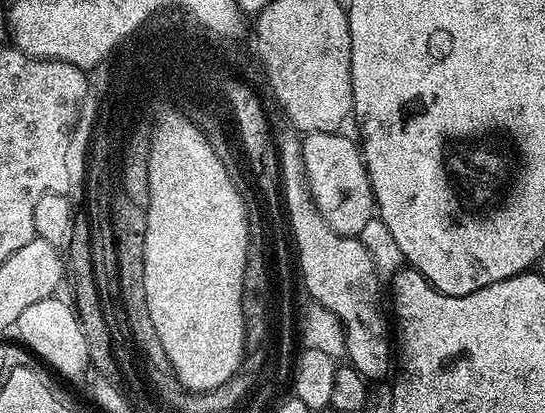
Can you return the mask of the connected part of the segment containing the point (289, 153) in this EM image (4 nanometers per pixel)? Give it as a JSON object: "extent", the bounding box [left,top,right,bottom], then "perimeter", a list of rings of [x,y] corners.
{"extent":[279,136,395,381],"perimeter":[[[293,136],[279,140],[279,192],[281,196],[285,195],[285,212],[289,215],[289,228],[297,243],[301,280],[309,291],[309,300],[314,305],[325,307],[342,324],[348,363],[366,381],[381,380],[388,372],[390,375],[395,360],[391,324],[386,309],[385,312],[381,309],[382,277],[364,242],[356,236],[344,236],[331,230],[331,226],[321,216],[305,177],[301,140]]]}

